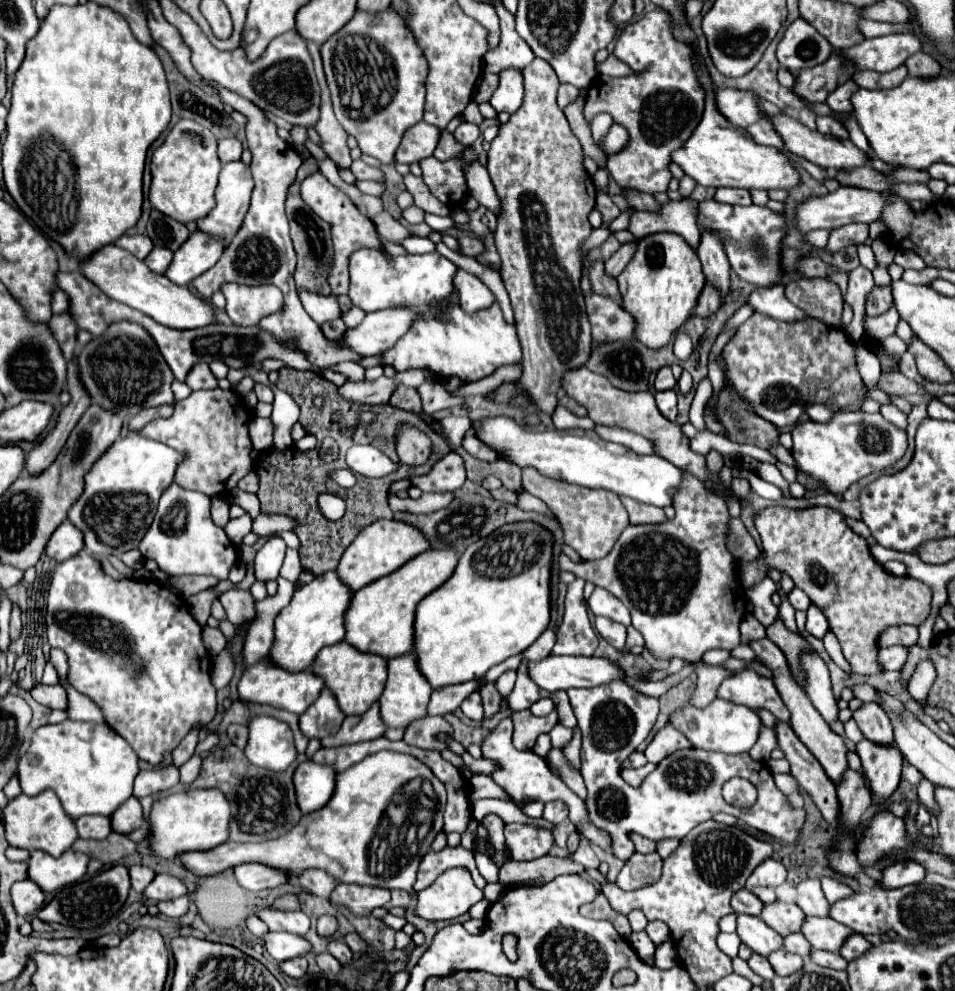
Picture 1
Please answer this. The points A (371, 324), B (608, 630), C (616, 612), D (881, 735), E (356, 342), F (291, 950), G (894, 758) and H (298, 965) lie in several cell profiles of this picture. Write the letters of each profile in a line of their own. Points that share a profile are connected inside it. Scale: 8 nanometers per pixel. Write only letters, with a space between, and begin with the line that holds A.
A E
B
C
D
F
G
H

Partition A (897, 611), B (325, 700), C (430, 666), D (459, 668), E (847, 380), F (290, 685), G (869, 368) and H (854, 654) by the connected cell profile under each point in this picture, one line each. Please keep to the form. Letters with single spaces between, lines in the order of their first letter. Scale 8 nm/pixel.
A H
B
C D
E
F
G

